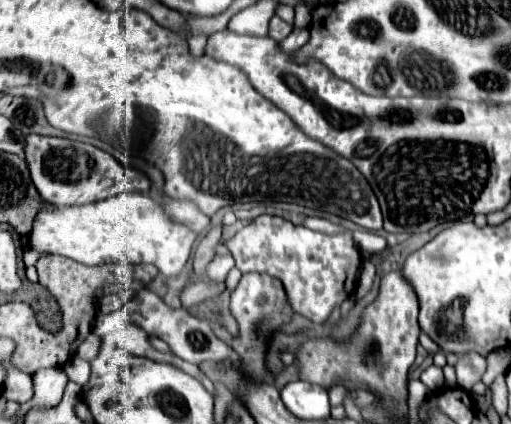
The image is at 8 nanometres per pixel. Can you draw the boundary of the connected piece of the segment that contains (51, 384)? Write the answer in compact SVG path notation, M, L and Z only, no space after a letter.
M41 368L33 376L33 398L29 400L31 406L47 406L53 408L61 402L61 392L67 384L67 374L63 370Z

